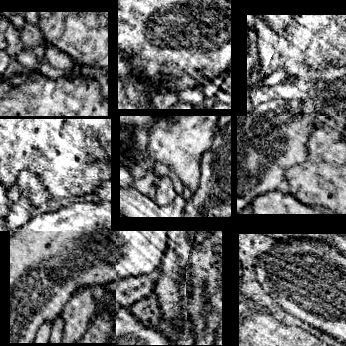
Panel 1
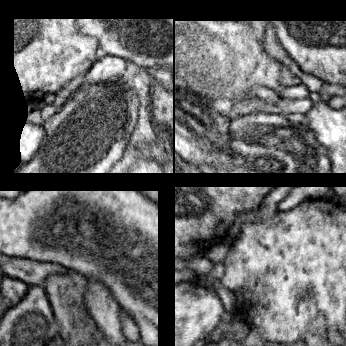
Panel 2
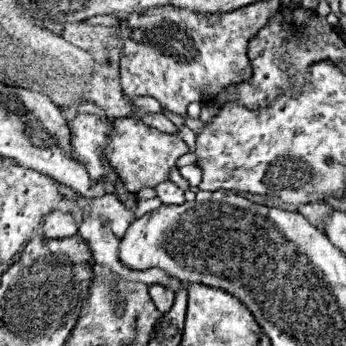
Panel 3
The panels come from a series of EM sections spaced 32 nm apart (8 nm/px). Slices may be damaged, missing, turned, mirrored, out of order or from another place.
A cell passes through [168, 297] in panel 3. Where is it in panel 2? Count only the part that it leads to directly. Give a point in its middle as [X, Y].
[11, 290]

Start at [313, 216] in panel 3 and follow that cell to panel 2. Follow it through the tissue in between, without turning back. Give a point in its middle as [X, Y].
[316, 339]

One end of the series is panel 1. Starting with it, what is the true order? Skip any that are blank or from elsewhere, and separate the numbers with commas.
1, 2, 3

